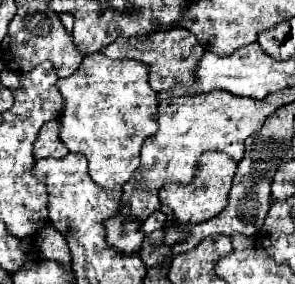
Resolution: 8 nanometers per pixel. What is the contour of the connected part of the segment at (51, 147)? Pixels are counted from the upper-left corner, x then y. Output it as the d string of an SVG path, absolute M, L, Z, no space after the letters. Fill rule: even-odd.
M50 120L42 126L36 142L34 142L34 158L64 158L68 154L68 148L58 140L58 124L60 120Z

